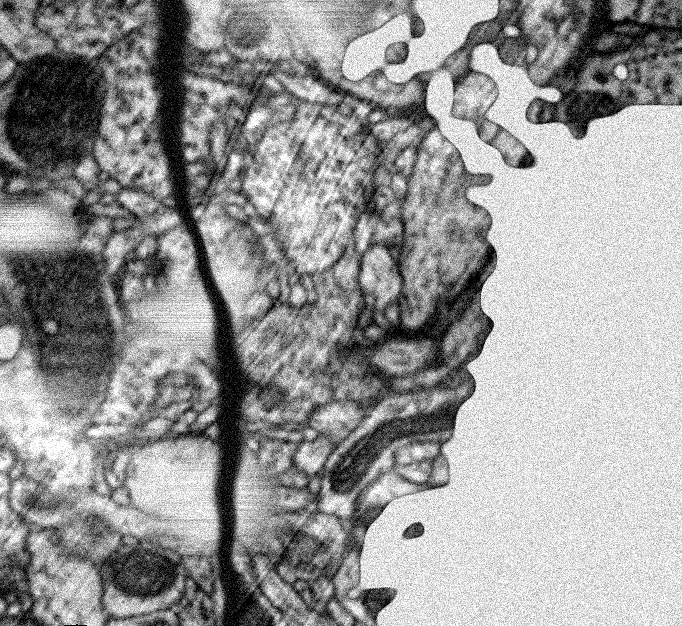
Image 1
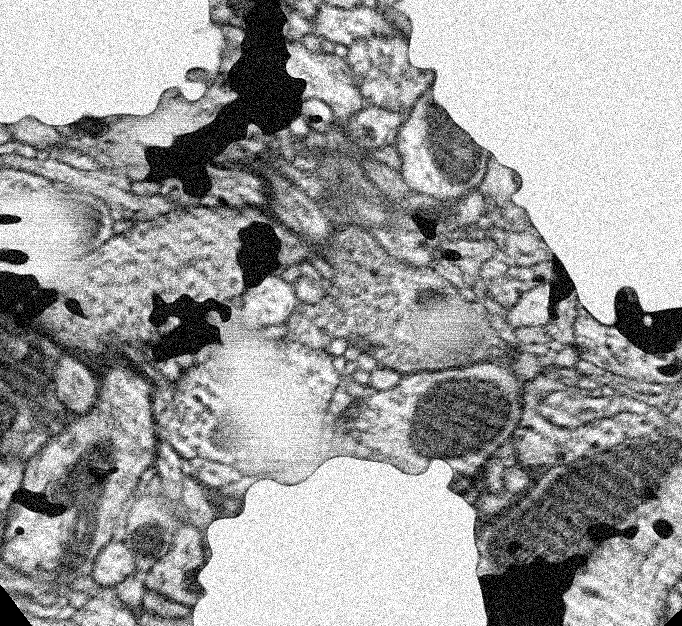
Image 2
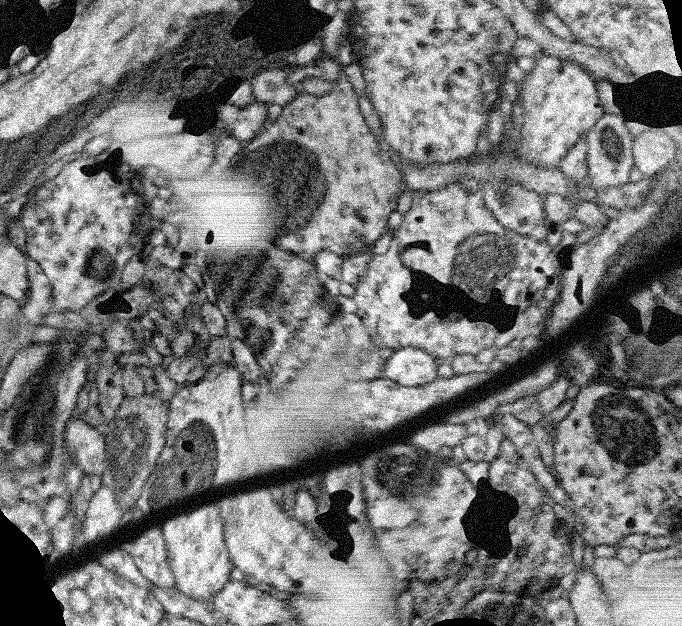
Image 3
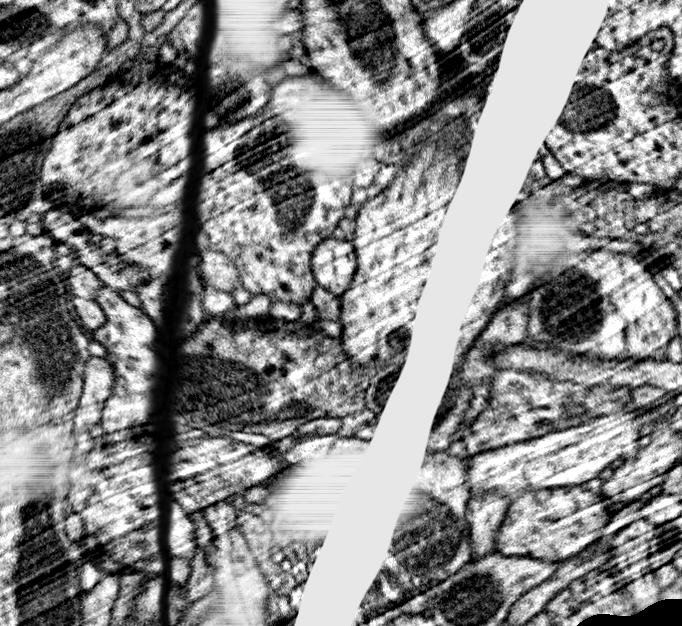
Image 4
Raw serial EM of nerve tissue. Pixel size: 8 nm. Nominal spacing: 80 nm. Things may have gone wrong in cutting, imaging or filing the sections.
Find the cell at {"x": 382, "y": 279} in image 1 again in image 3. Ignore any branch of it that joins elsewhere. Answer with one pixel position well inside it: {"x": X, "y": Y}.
{"x": 414, "y": 367}

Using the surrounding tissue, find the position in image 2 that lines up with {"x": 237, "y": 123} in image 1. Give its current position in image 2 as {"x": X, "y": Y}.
{"x": 242, "y": 482}

